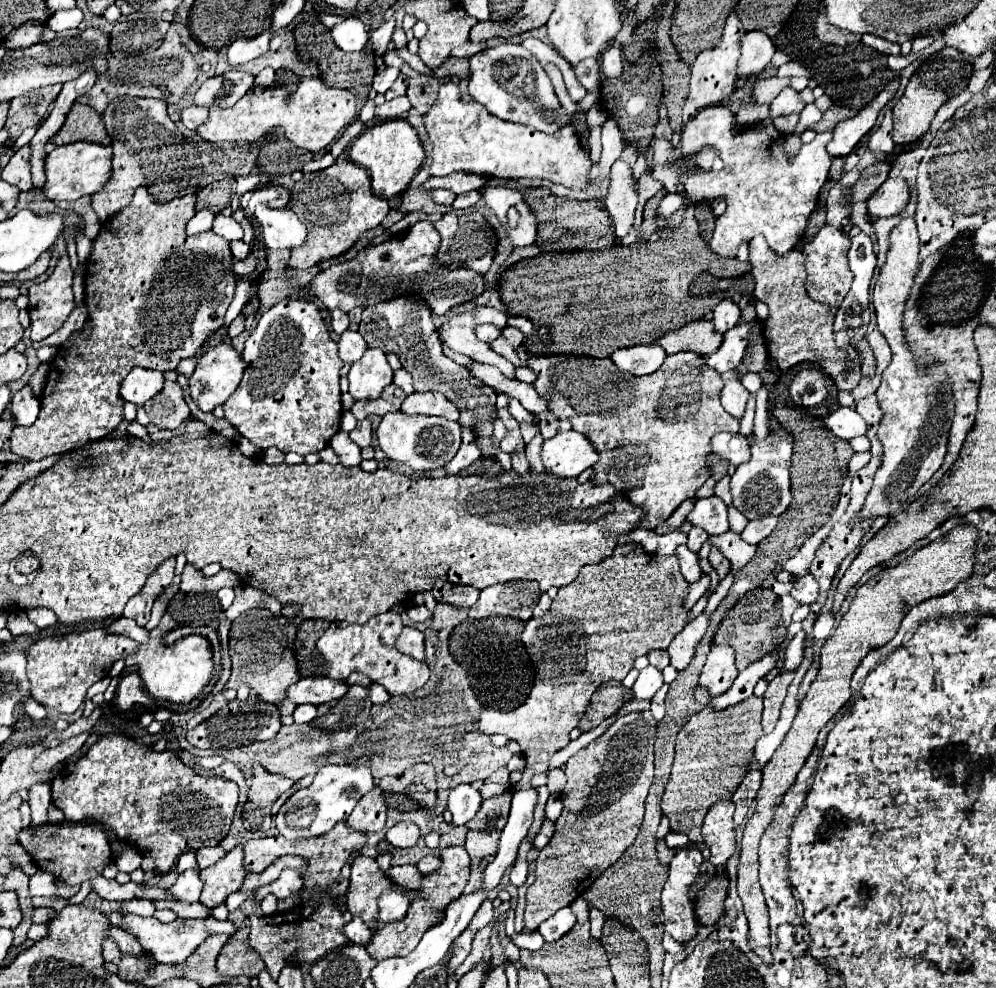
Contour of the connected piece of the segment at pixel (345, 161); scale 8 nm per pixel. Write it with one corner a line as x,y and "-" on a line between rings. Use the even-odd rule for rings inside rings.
346,153
336,159
336,165
320,173
304,173
290,191
290,209
308,231
304,245
290,251
288,267
294,271
308,271
326,259
344,255
368,229
378,227
390,211
388,201
372,193
368,171
354,165

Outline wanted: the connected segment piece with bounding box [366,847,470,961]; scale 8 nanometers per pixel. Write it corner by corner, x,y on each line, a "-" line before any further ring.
464,847
444,849
440,871
434,873
434,875
428,875
422,881
420,891
424,893
424,897
418,897
410,905
410,909
408,909
408,913
406,913
404,919
392,921
392,925
384,925
382,929
374,931
370,943
366,943
368,955
372,955
372,959
376,959
376,961
382,961
386,957
404,957
404,955
408,955
418,945
420,937
432,925
432,921
436,921
440,917
438,913
444,911
448,903
452,903
454,899
458,899
462,895
464,885
468,881
468,875
470,875
470,857
468,857
468,851

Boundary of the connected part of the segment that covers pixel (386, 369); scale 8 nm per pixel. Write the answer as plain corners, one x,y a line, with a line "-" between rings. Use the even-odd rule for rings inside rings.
366,349
360,361
352,363
348,373
350,395
358,401
364,397
378,397
380,391
392,383
392,367
382,349

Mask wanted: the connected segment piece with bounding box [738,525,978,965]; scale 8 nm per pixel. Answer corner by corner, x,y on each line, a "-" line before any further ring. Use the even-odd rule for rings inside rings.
960,525
952,529
946,537
918,549
910,559
898,563
882,571
880,575
872,577
866,585
858,587
856,597
850,609
840,619
834,635
826,639
820,651
820,667
816,679
810,683
806,697
798,705
798,713
792,721
790,731
786,733
784,741
772,755
772,759
762,767
762,787
756,795
756,811
752,819
744,827
742,849
740,849
740,863
738,863
738,895
744,903
744,913
748,919
748,945
750,949
768,965
772,965
770,953
770,933
768,933
768,911
764,903
764,895
758,881
758,845
764,829
774,817
776,807
780,805
784,793
794,783
798,771
802,769
806,757
816,745
816,737
820,729
840,711
840,707
850,699
850,679
860,661
866,657
868,651
878,649
892,641
896,635
902,619
906,613
930,597
940,597
956,589
958,583
966,581
972,575
974,567
974,547
976,547
978,531
974,525

